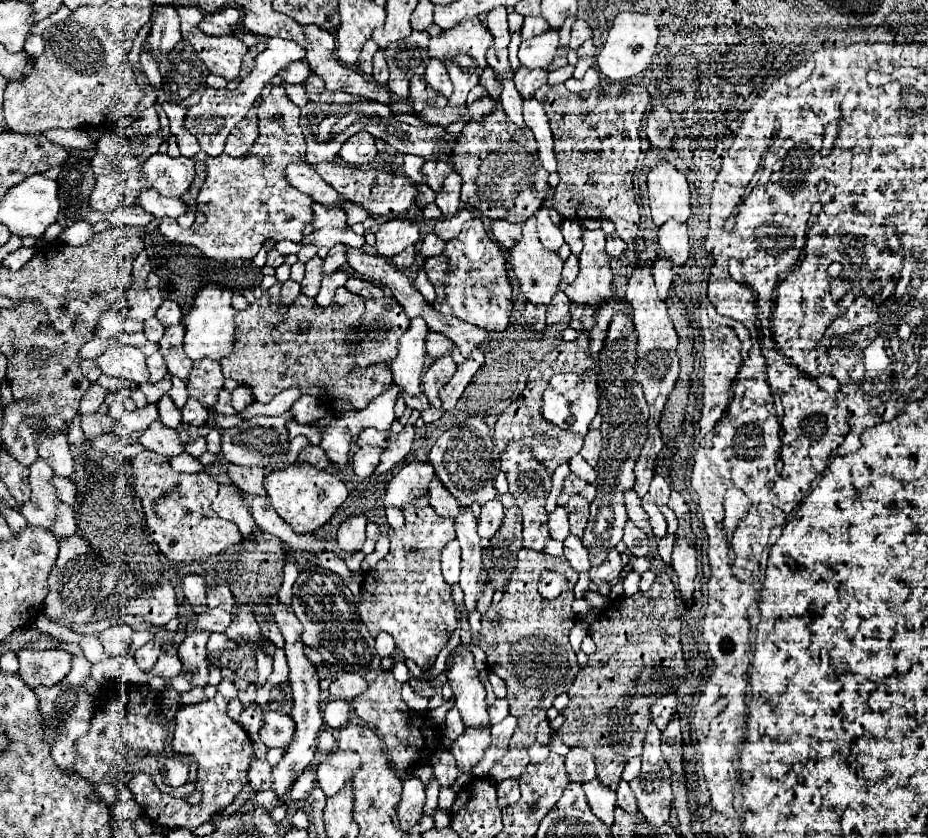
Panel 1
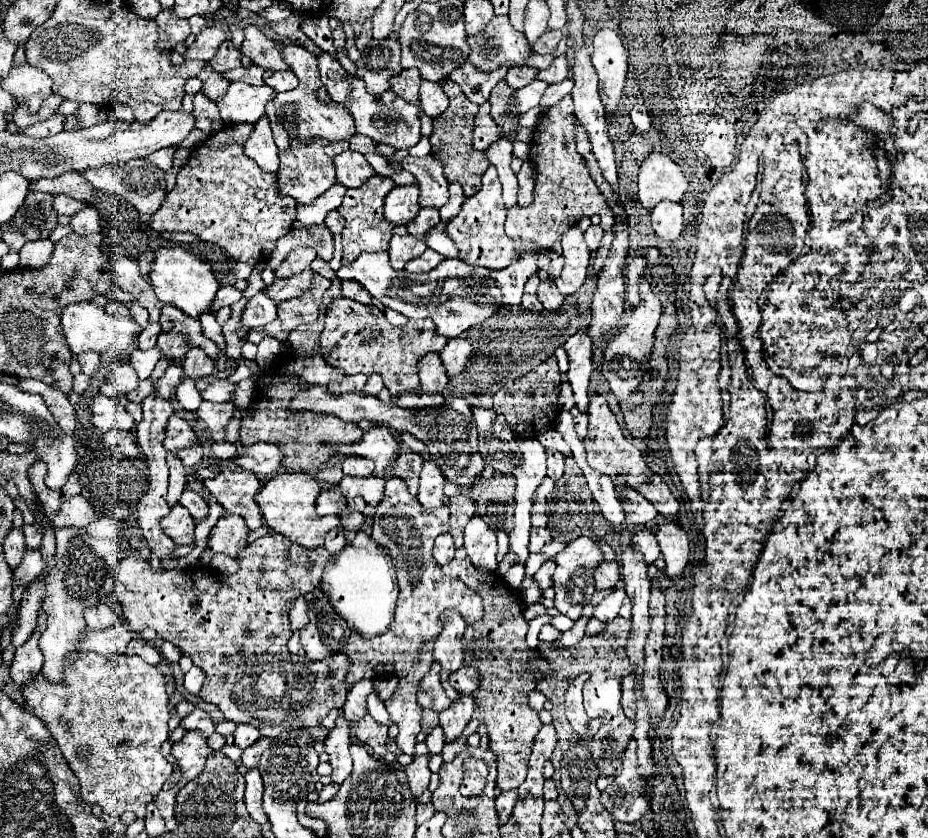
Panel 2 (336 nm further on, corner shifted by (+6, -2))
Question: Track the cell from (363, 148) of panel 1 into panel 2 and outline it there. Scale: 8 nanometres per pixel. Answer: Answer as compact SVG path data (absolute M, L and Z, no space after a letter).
M344 151L336 155L334 167L336 167L336 183L348 189L364 185L372 175L372 167L366 161L366 157L356 151Z

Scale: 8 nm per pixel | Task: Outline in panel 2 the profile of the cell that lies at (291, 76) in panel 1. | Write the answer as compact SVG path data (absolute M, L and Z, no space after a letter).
M250 65L250 67L238 67L232 71L224 73L224 79L228 81L242 81L248 85L262 85L264 83L264 69L258 65Z

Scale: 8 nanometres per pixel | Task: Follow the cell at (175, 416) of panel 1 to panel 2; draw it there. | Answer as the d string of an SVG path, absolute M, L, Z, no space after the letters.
M170 361L168 369L166 369L166 375L160 379L160 385L158 385L158 393L166 399L172 397L174 389L180 385L182 381L182 375L184 375L184 369L182 369L182 361Z

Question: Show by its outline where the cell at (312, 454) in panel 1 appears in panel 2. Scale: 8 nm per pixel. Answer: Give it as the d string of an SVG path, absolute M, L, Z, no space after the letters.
M256 443L252 447L246 447L242 455L234 455L232 463L244 471L256 473L256 475L270 475L280 469L282 453L278 445L272 443Z

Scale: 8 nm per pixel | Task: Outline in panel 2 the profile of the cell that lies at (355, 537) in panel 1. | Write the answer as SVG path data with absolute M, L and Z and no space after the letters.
M332 485L330 489L322 489L322 491L320 491L318 503L316 503L316 511L318 511L318 515L336 513L336 511L340 511L342 501L346 501L346 499L342 497L338 485Z

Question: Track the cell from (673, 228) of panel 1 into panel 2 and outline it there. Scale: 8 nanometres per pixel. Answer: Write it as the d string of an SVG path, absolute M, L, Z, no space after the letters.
M663 200L650 212L655 235L664 241L674 241L684 229L684 218L680 217L683 207L679 202Z

